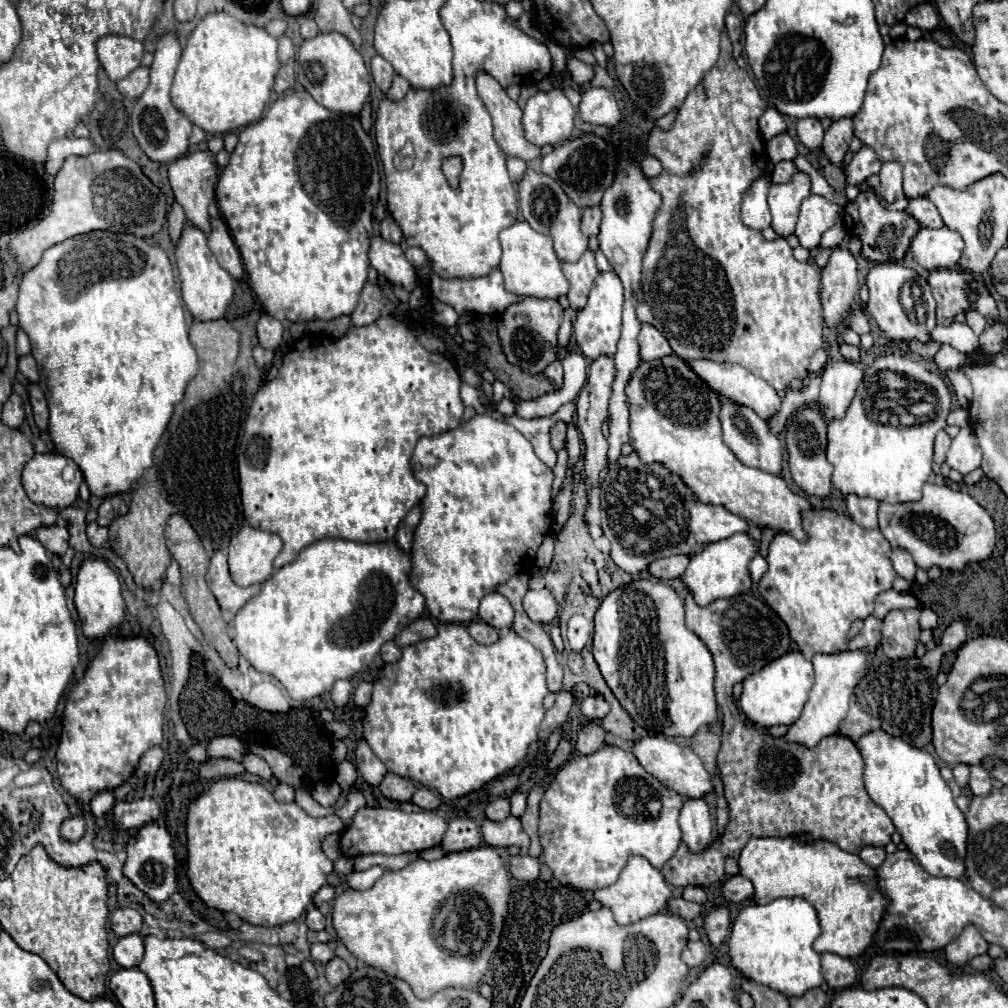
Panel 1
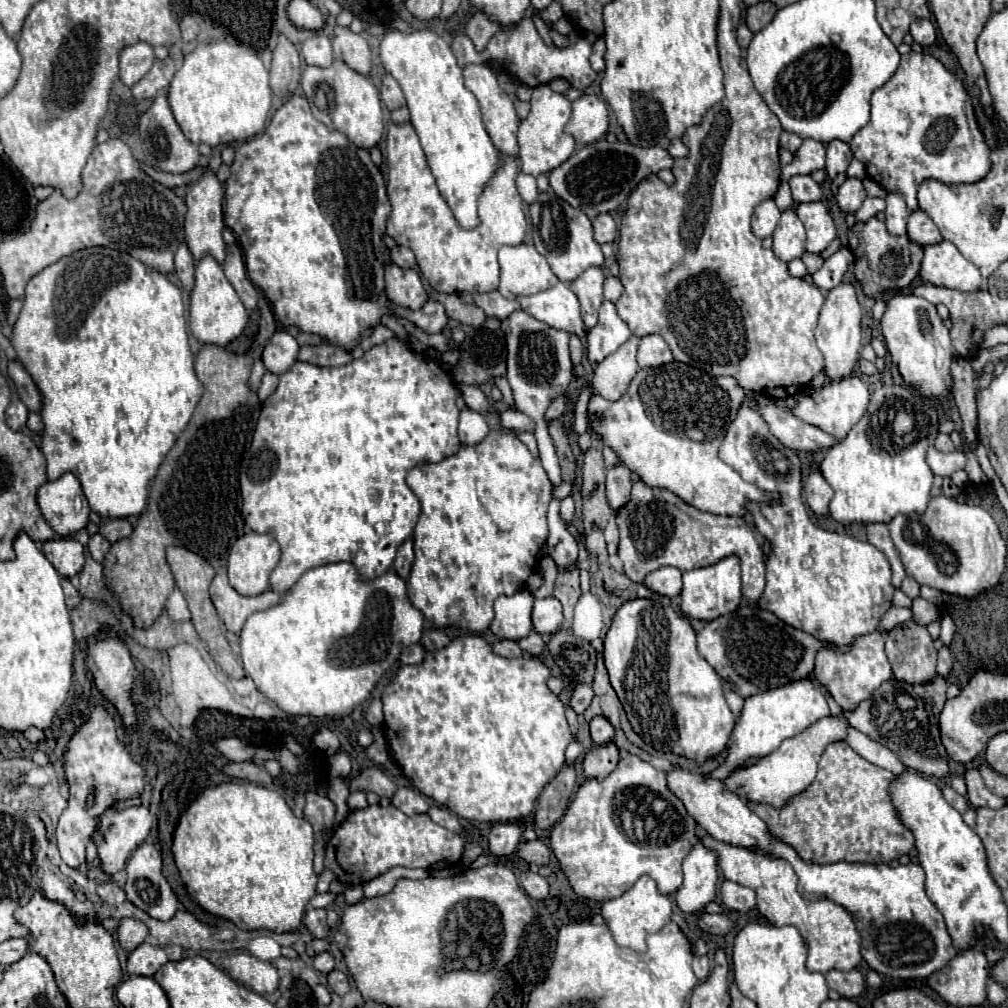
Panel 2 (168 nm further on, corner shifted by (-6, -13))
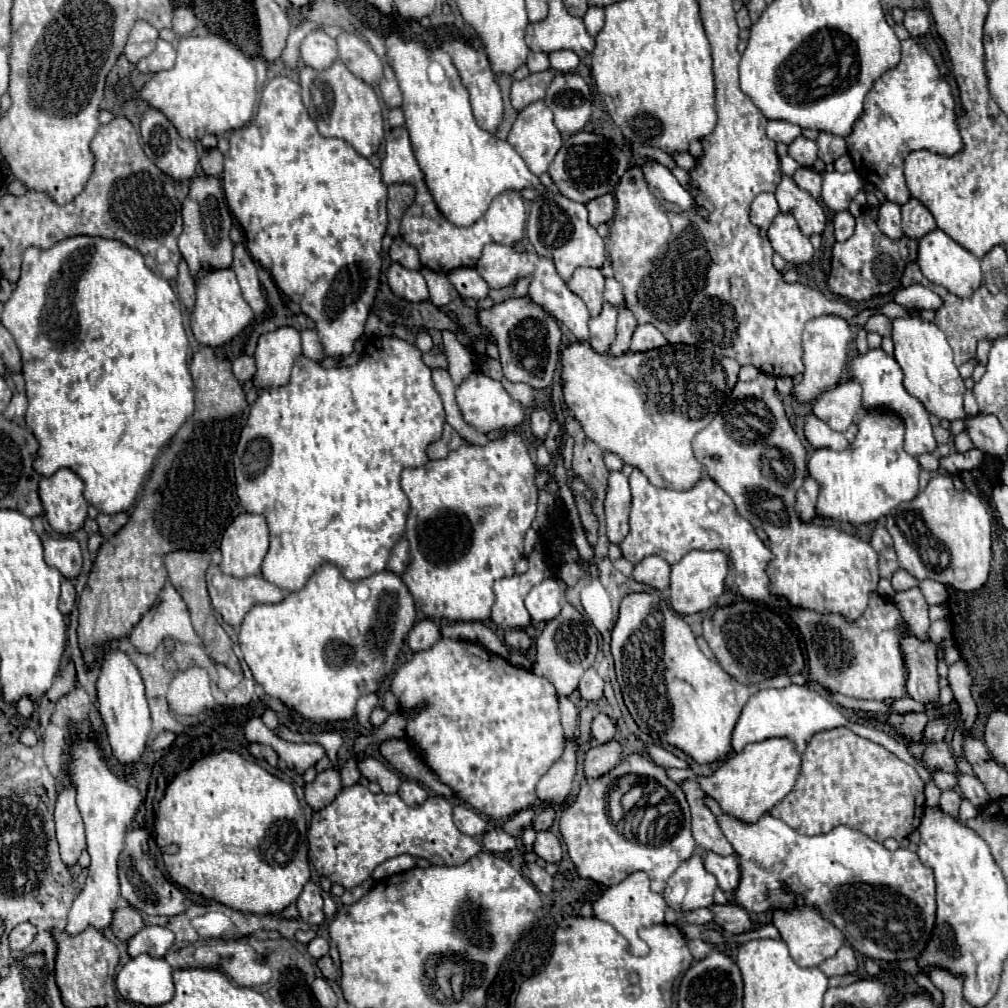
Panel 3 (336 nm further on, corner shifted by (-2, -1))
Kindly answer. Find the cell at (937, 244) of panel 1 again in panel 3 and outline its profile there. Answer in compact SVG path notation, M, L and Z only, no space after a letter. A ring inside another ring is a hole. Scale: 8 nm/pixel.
M934 229L934 231L930 231L928 235L924 235L920 239L916 263L918 263L918 267L920 267L920 271L924 273L926 279L930 279L932 283L938 283L938 285L946 287L950 293L954 293L958 297L970 297L970 293L974 293L974 289L978 289L978 285L982 281L980 259L974 257L970 251L966 251L956 241L952 241L940 229Z

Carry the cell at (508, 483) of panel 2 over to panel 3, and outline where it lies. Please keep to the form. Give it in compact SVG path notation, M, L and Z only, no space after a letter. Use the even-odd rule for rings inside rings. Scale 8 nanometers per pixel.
M504 431L502 437L488 441L486 445L462 445L460 449L452 451L444 459L432 459L422 467L408 467L402 471L402 491L410 499L410 515L406 523L406 539L410 543L410 565L406 573L402 575L402 581L406 581L406 587L410 589L414 603L418 609L422 609L430 619L446 619L446 621L486 621L490 617L490 609L494 605L494 593L492 585L496 579L512 577L516 563L524 557L524 537L530 529L530 523L536 517L536 505L538 505L538 487L536 487L536 473L538 467L532 461L526 443L522 437L514 431Z

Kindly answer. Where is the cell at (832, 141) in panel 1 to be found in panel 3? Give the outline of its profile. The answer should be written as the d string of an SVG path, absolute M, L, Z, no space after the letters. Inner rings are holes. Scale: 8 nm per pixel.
M820 133L816 143L818 143L818 157L824 163L834 163L840 155L846 153L846 141L842 137L838 137L838 135Z

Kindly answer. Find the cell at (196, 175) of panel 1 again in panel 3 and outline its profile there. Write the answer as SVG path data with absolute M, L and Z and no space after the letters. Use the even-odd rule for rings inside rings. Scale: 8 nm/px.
M198 175L190 183L190 193L182 203L182 217L184 217L184 231L178 239L178 247L186 263L190 265L192 275L198 273L202 267L202 261L206 265L214 265L214 269L230 267L232 261L232 241L230 241L230 227L232 227L232 215L226 205L226 197L222 191L222 183L218 177L210 175Z

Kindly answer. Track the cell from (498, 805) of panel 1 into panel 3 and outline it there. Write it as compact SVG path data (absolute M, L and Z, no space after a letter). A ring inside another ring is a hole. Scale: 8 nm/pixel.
M496 827L496 829L490 829L484 833L482 845L492 853L506 853L516 847L516 839L514 839L514 835L506 833L502 827Z

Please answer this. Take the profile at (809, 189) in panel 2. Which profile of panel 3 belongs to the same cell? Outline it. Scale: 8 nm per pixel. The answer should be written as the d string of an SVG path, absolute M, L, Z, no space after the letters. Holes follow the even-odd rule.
M800 167L794 175L792 175L792 179L794 179L794 183L800 187L800 189L804 189L804 191L808 191L812 197L820 197L820 183L822 183L822 179L820 179L820 173L816 173L814 169L810 169L810 167Z

